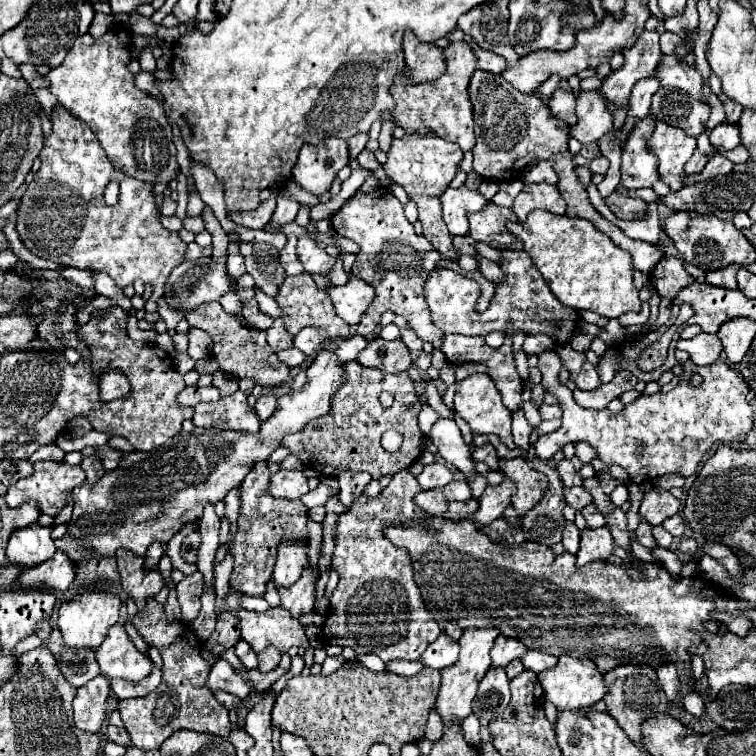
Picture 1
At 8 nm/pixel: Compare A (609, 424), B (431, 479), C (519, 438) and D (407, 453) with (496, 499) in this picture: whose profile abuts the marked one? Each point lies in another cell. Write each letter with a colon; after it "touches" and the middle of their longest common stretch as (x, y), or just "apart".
A: apart
B: apart
C: apart
D: apart

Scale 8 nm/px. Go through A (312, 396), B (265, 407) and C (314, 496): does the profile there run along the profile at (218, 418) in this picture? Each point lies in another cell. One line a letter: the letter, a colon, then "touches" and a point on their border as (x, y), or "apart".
A: touches (209, 428)
B: touches (256, 414)
C: apart

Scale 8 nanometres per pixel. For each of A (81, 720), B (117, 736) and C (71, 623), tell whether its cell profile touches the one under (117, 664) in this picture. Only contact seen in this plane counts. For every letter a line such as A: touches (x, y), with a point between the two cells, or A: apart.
A: touches (105, 677)
B: apart
C: touches (106, 636)

